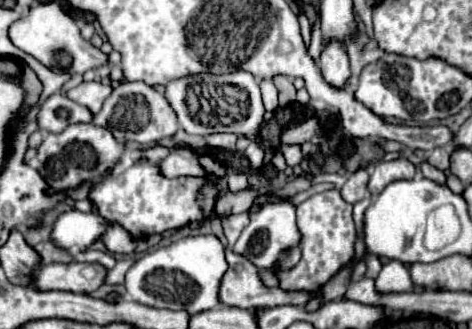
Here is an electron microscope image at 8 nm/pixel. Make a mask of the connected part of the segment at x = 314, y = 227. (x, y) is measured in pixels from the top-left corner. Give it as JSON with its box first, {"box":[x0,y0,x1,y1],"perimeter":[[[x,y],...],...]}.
{"box":[279,190,357,290],"perimeter":[[[325,190],[313,194],[297,206],[297,226],[303,234],[301,250],[303,256],[299,264],[287,272],[279,272],[279,286],[285,290],[319,290],[339,268],[353,260],[353,246],[357,240],[355,224],[351,216],[351,204],[347,204],[337,190]]]}

